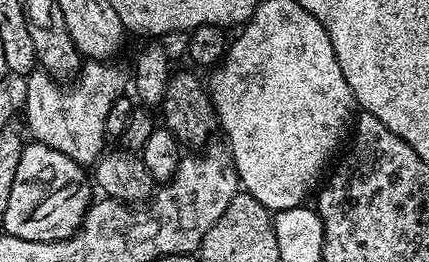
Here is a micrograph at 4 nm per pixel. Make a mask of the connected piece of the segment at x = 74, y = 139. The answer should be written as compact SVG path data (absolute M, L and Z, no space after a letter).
M87 60L80 65L74 75L72 86L63 86L62 81L56 80L42 68L36 68L26 75L27 91L23 94L23 114L27 117L27 126L31 129L31 138L36 142L45 144L57 152L65 152L78 166L84 168L94 167L99 161L100 154L104 153L103 141L108 137L105 132L105 116L109 116L109 108L118 98L124 97L129 86L129 74L119 66L111 66L107 60Z

